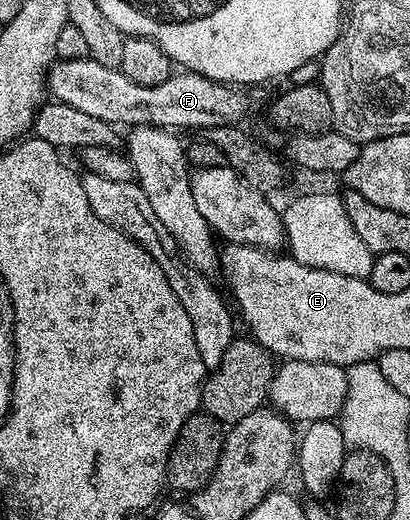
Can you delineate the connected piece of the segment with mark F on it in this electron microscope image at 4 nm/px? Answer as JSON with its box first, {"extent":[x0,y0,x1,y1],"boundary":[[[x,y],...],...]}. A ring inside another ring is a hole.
{"extent":[48,56,246,131],"boundary":[[[89,56],[55,60],[48,74],[48,89],[53,100],[84,111],[95,119],[125,127],[158,125],[171,131],[205,131],[217,125],[241,122],[246,113],[246,97],[242,94],[245,92],[227,82],[213,81],[199,73],[178,71],[164,79],[164,83],[156,83],[156,87],[144,87],[140,83],[132,83],[121,69],[104,67],[104,63],[96,63]]]}

